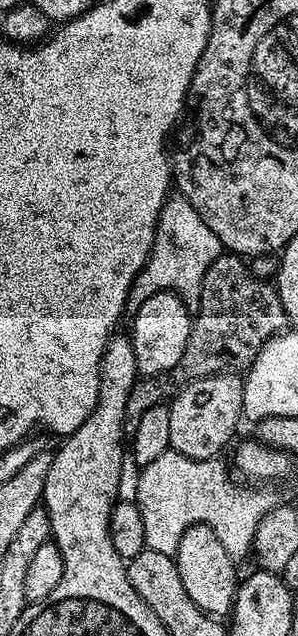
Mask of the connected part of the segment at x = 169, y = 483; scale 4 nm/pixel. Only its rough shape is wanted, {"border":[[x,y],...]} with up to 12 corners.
{"border":[[172,449],[138,471],[147,549],[174,555],[202,522],[255,539],[274,489]]}

